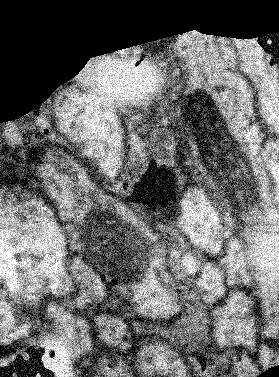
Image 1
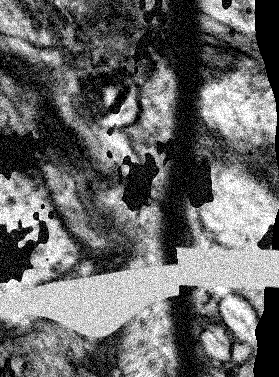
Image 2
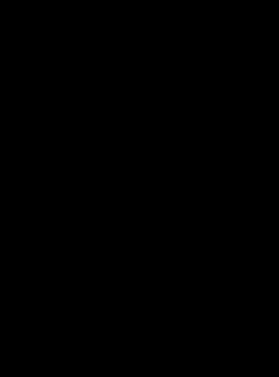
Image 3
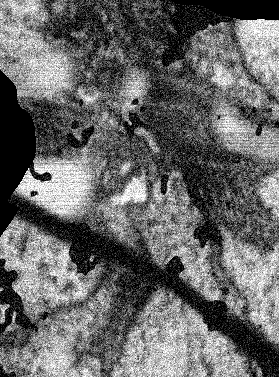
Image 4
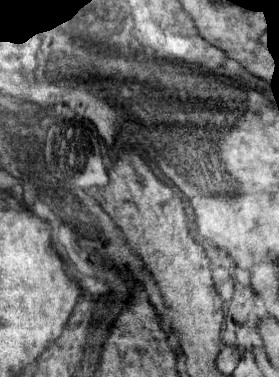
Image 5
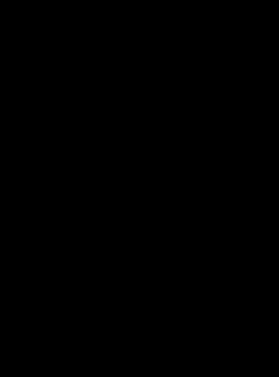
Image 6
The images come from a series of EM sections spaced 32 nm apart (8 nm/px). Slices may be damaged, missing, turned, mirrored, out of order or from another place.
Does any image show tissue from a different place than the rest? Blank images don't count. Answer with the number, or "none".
1

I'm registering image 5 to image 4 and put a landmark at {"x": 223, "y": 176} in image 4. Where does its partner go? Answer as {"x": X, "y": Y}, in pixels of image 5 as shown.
{"x": 190, "y": 146}

